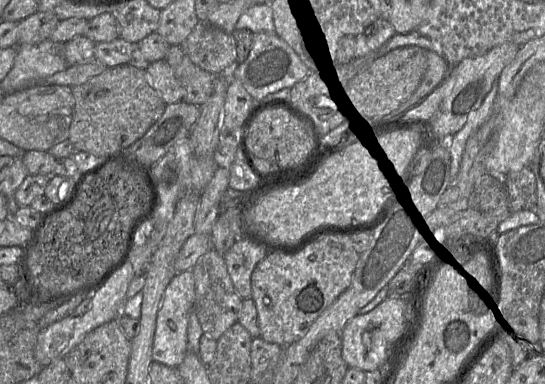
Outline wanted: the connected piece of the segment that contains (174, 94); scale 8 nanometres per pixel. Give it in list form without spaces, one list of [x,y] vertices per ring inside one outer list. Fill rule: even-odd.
[[[164,59],[149,63],[145,72],[148,83],[166,105],[183,101],[184,89]]]

